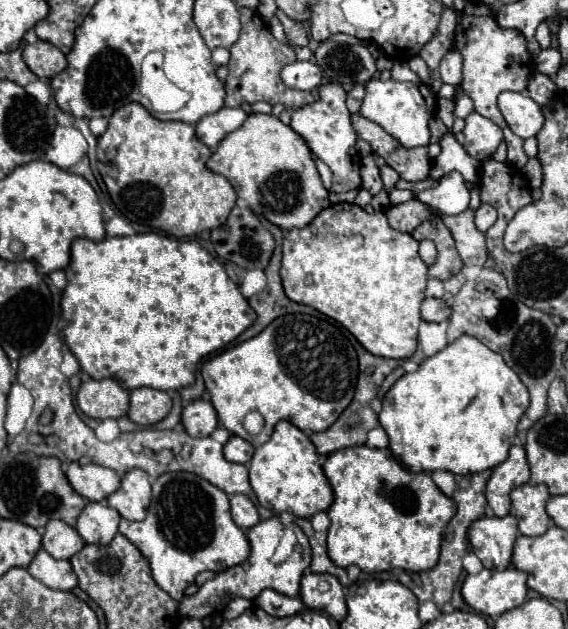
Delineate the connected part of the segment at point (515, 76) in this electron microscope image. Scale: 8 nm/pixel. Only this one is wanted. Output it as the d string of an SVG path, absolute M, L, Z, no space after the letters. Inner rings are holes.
M463 16L461 24L457 24L455 48L463 54L463 92L475 102L475 112L493 120L501 128L505 120L497 108L497 96L503 90L523 92L527 88L527 80L533 70L533 60L527 52L527 40L519 30L499 28L493 16Z

